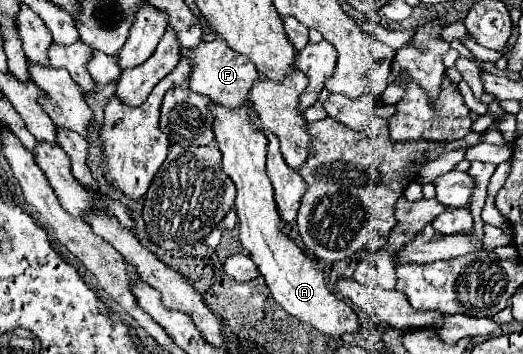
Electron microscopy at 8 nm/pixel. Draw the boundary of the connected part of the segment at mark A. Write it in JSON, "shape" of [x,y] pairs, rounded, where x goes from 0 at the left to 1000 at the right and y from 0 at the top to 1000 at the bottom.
{"shape":[[[405,291],[402,319],[409,325],[409,393],[424,427],[424,483],[451,523],[451,602],[459,624],[459,681],[463,698],[478,709],[497,777],[505,782],[520,839],[566,901],[597,918],[620,946],[646,952],[658,941],[677,941],[688,912],[677,879],[631,828],[631,805],[616,754],[581,720],[547,658],[539,658],[539,624],[532,619],[532,590],[524,579],[524,534],[509,494],[509,410],[512,387],[486,353],[486,308],[467,291],[451,308]]]}

